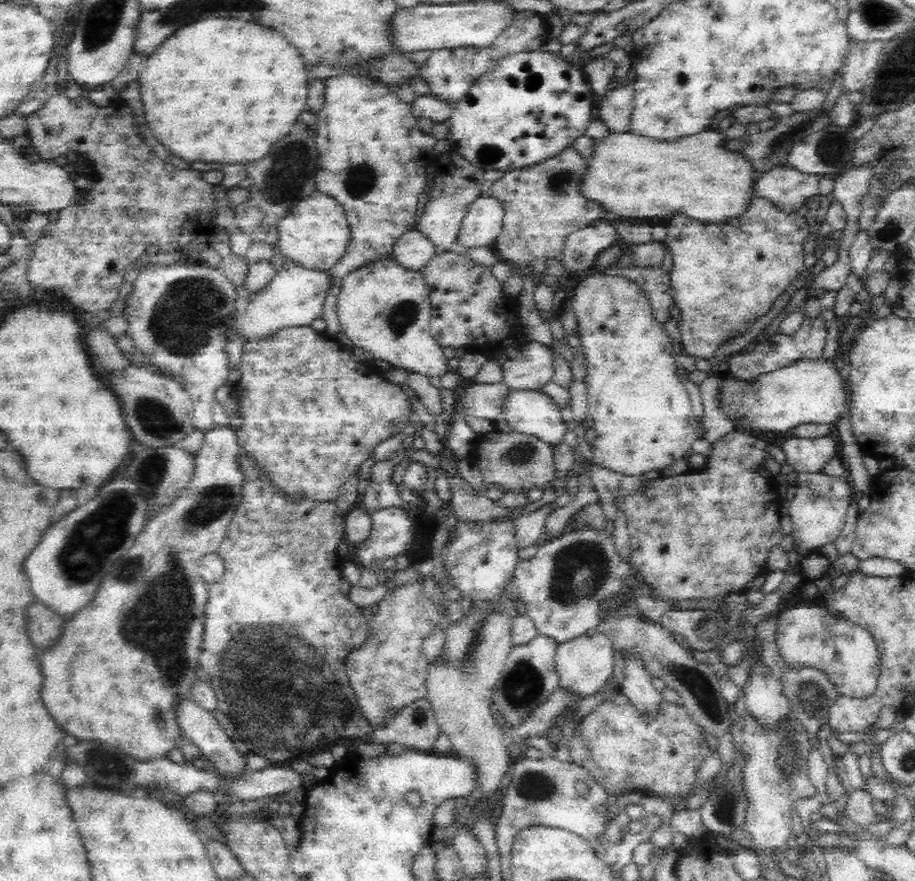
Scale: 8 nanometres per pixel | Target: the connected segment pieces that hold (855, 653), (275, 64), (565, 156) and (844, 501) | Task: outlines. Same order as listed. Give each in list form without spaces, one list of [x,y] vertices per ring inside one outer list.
[[[824,602],[815,606],[797,606],[776,614],[772,636],[782,655],[792,661],[822,669],[842,691],[850,695],[866,696],[876,688],[880,674],[880,653],[872,635],[847,622],[829,624],[823,618]]]
[[[211,16],[198,22],[184,26],[175,33],[168,42],[164,41],[162,46],[156,48],[152,58],[148,58],[143,64],[144,74],[139,73],[142,80],[142,94],[146,104],[146,120],[150,122],[158,142],[168,146],[176,156],[188,158],[188,160],[204,160],[204,162],[224,162],[224,164],[250,164],[256,160],[262,160],[270,154],[276,142],[284,140],[288,134],[292,134],[296,120],[306,112],[306,100],[310,92],[310,74],[306,68],[306,56],[300,54],[296,45],[286,40],[276,28],[269,27],[259,22],[248,22],[243,18],[232,18],[232,16]]]
[[[573,146],[561,148],[557,153],[547,156],[538,162],[520,167],[509,175],[490,183],[489,190],[504,201],[503,230],[494,240],[494,246],[505,255],[514,269],[520,265],[528,265],[530,271],[544,273],[545,257],[555,257],[560,248],[560,242],[568,232],[601,219],[603,210],[592,208],[588,200],[576,194],[577,178],[583,167],[583,157]]]
[[[822,469],[810,472],[799,472],[794,478],[794,482],[790,483],[790,489],[793,495],[790,500],[784,500],[789,516],[792,522],[792,536],[794,538],[793,548],[800,554],[809,554],[810,549],[817,544],[825,542],[833,542],[845,526],[844,517],[850,503],[854,498],[855,488],[849,476],[831,475]]]

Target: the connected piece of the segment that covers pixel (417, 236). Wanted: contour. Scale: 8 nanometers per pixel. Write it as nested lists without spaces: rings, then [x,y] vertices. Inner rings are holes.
[[[411,227],[394,240],[388,258],[404,270],[420,271],[435,252],[434,245],[424,237],[424,234]]]

